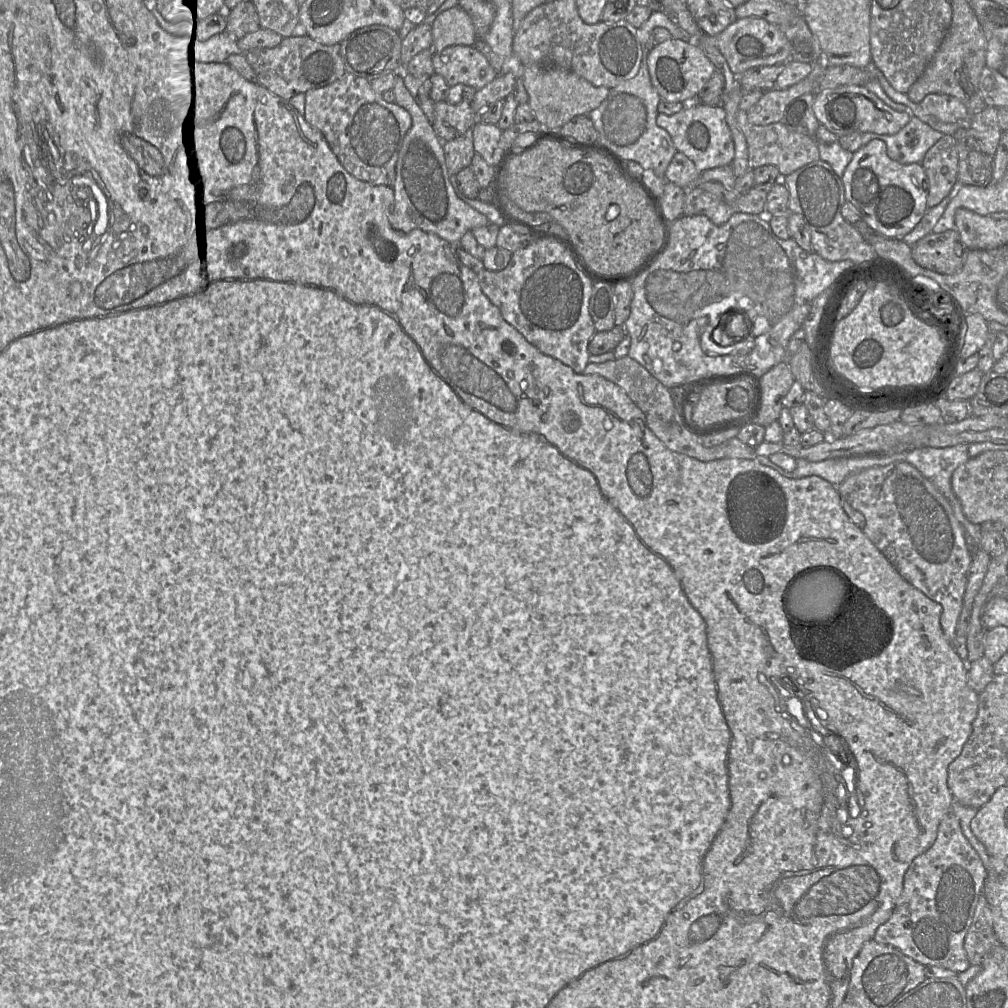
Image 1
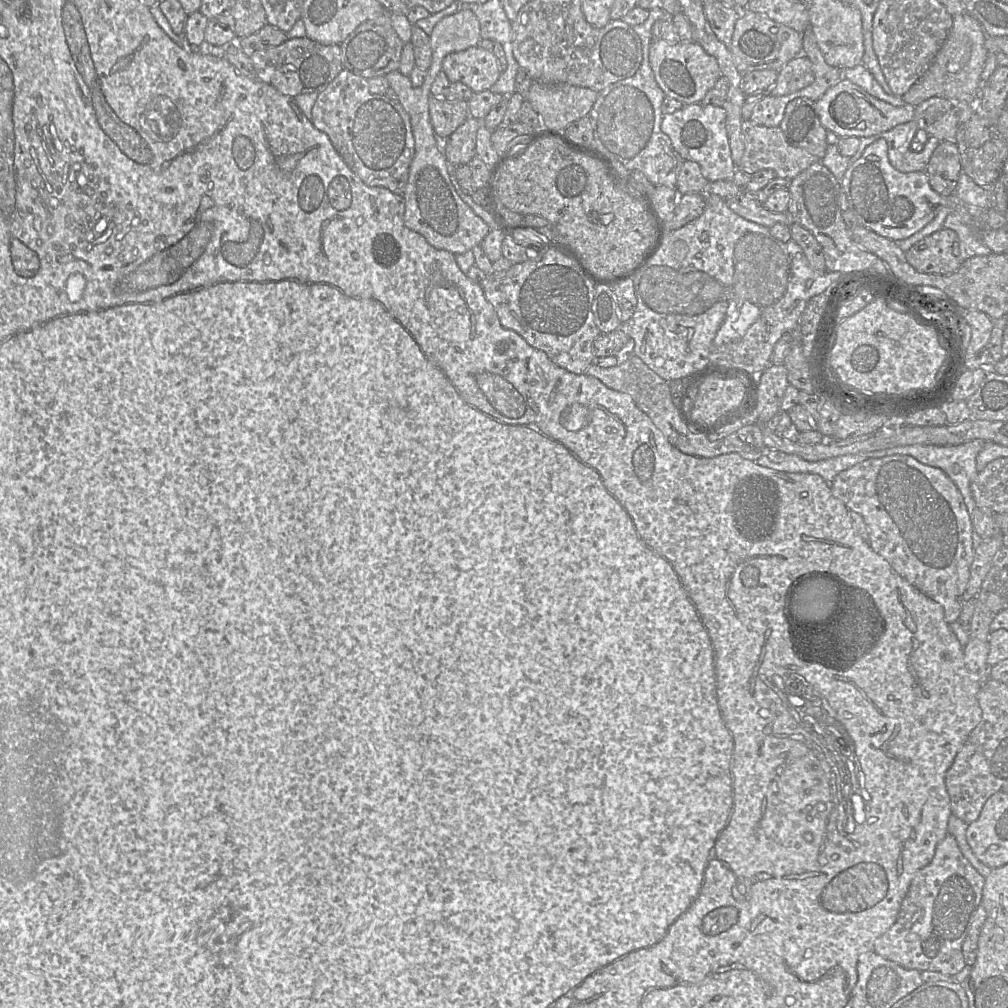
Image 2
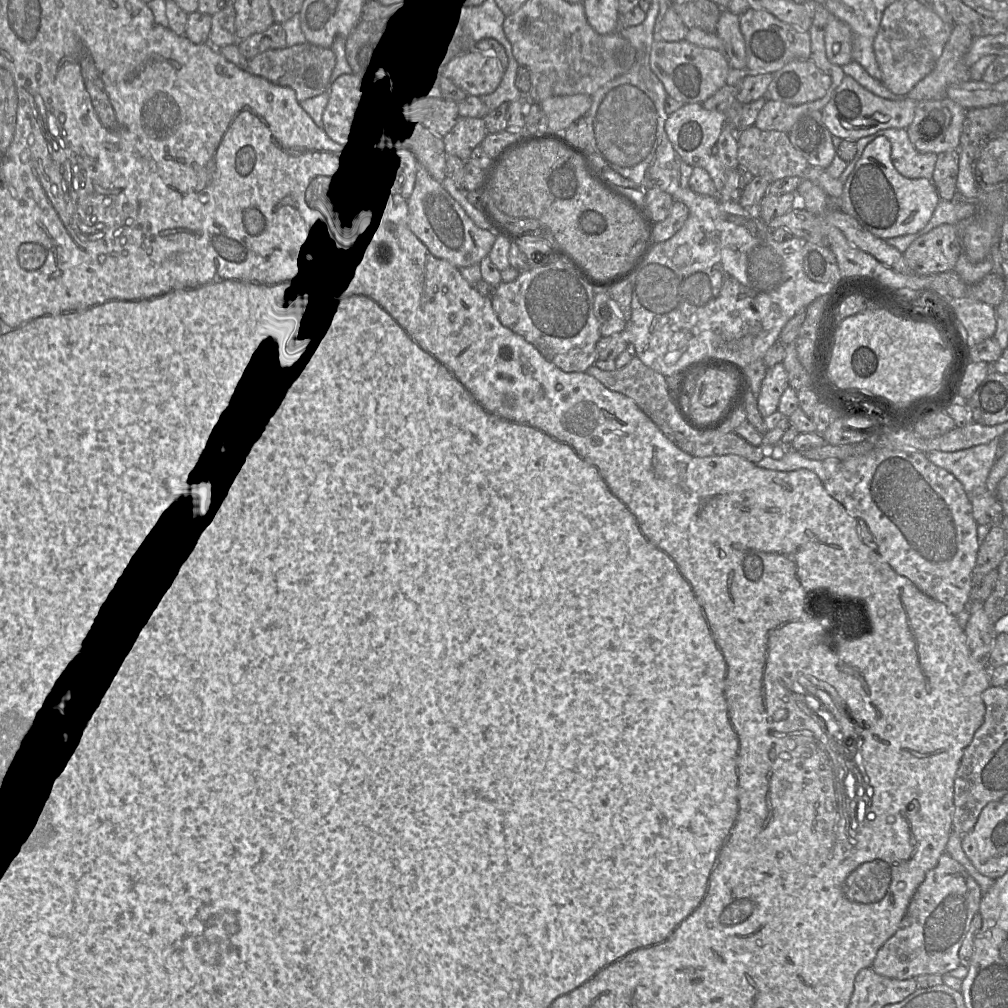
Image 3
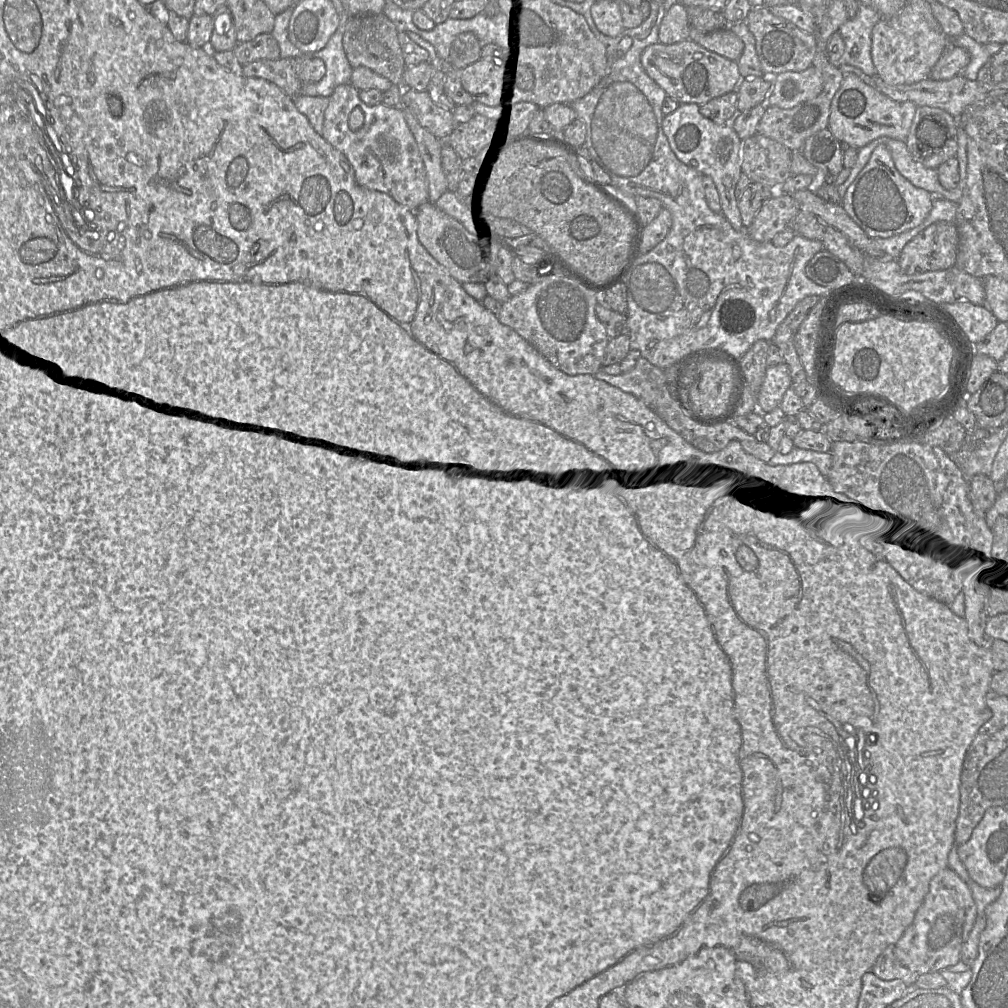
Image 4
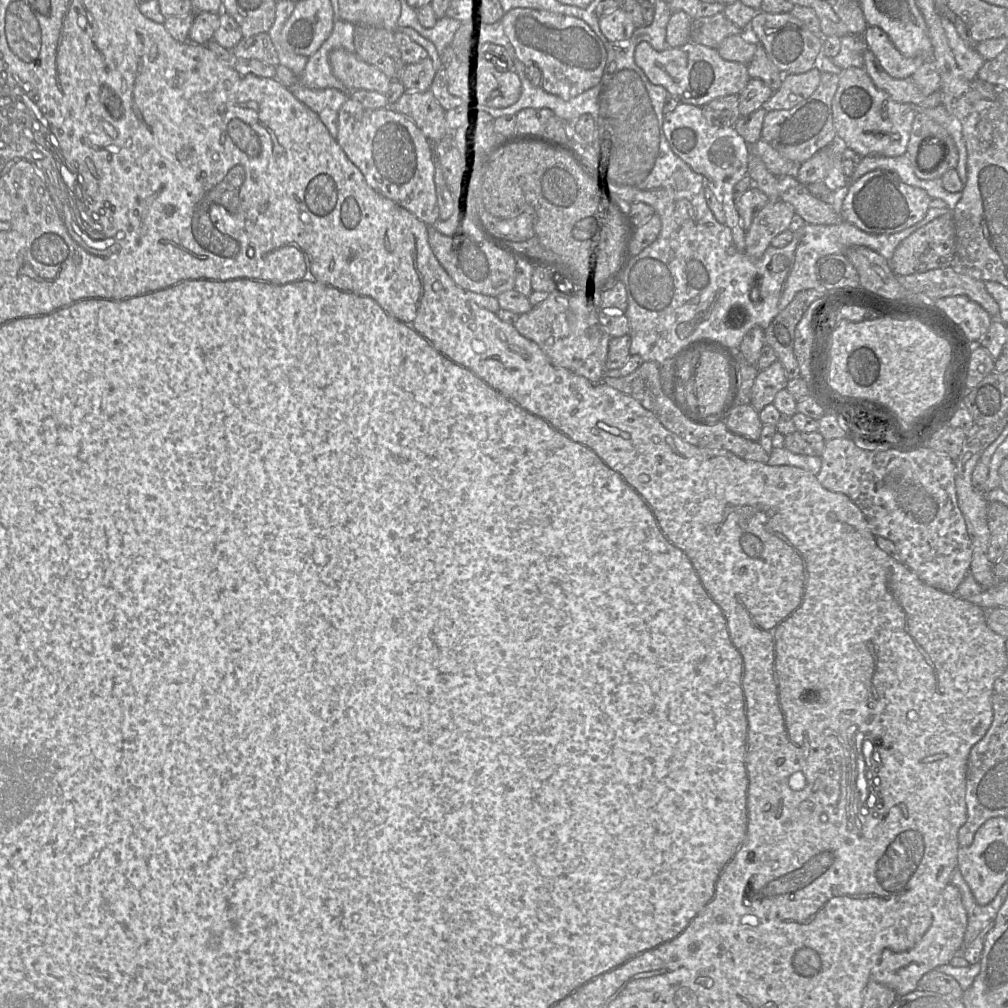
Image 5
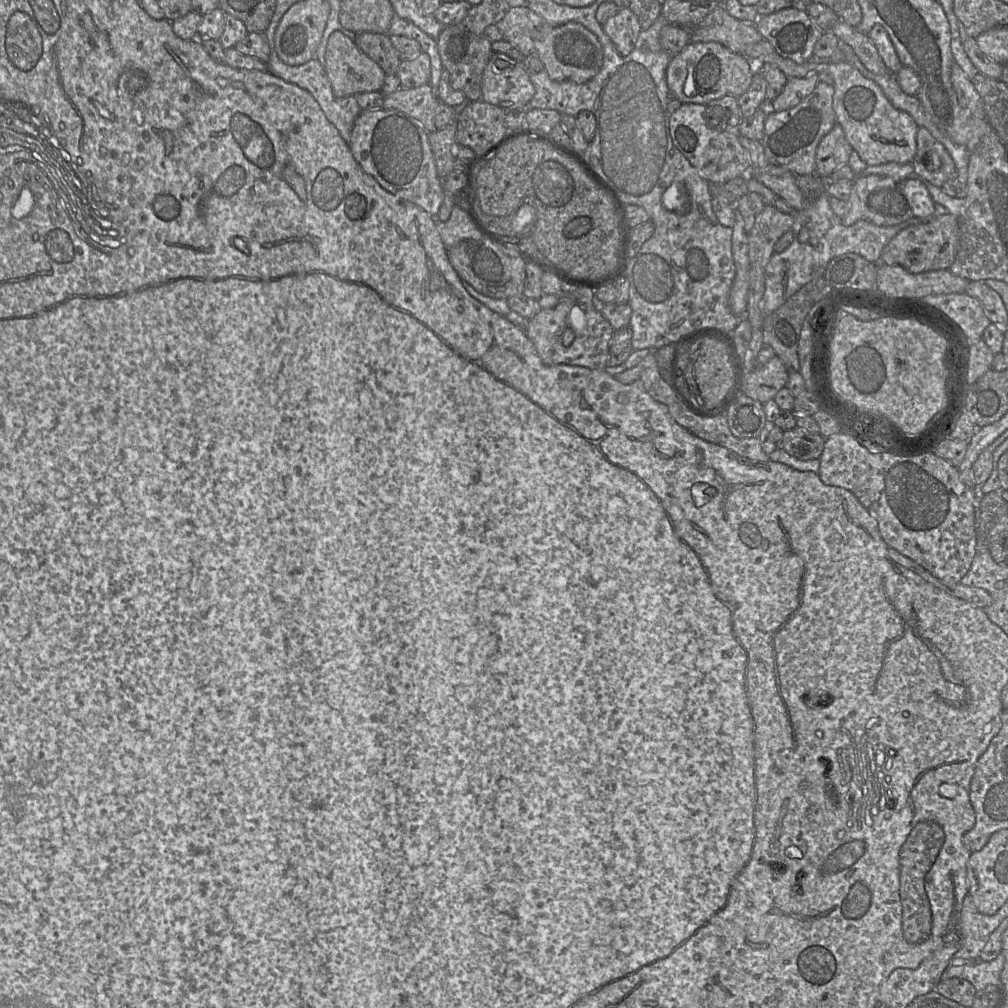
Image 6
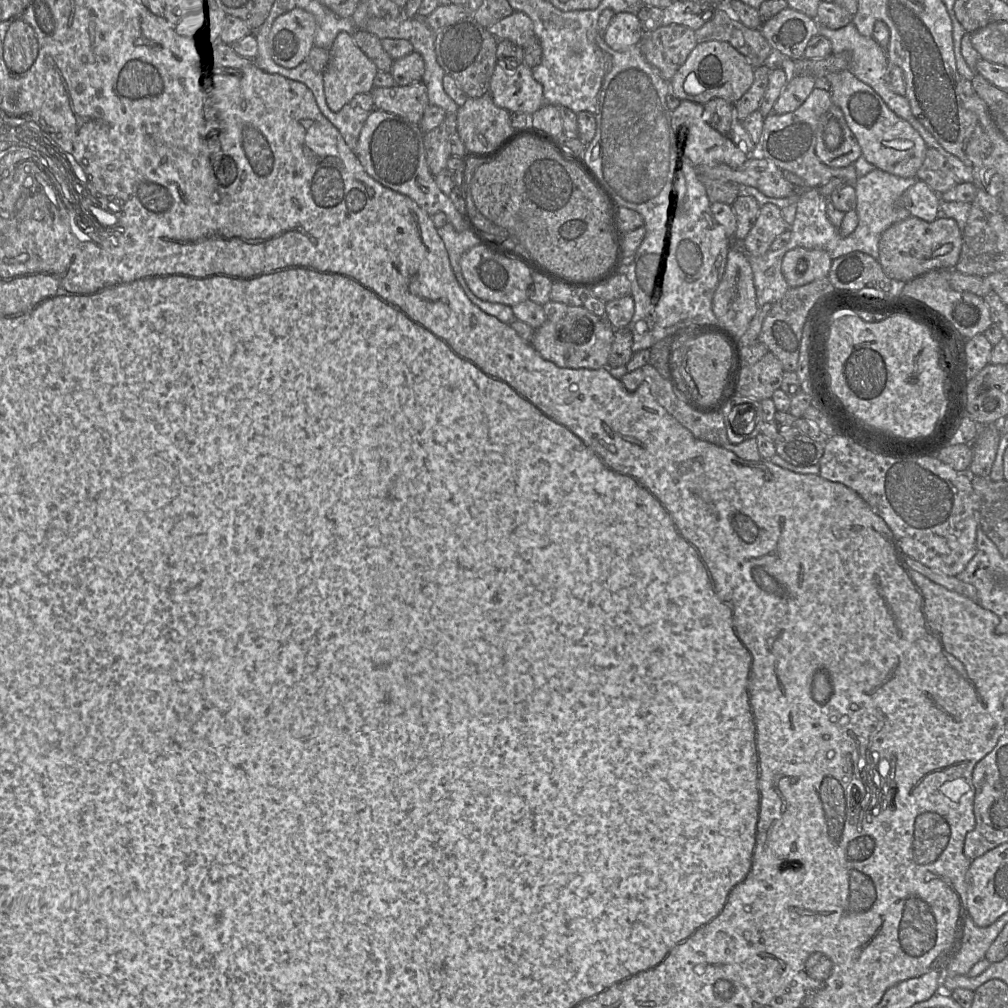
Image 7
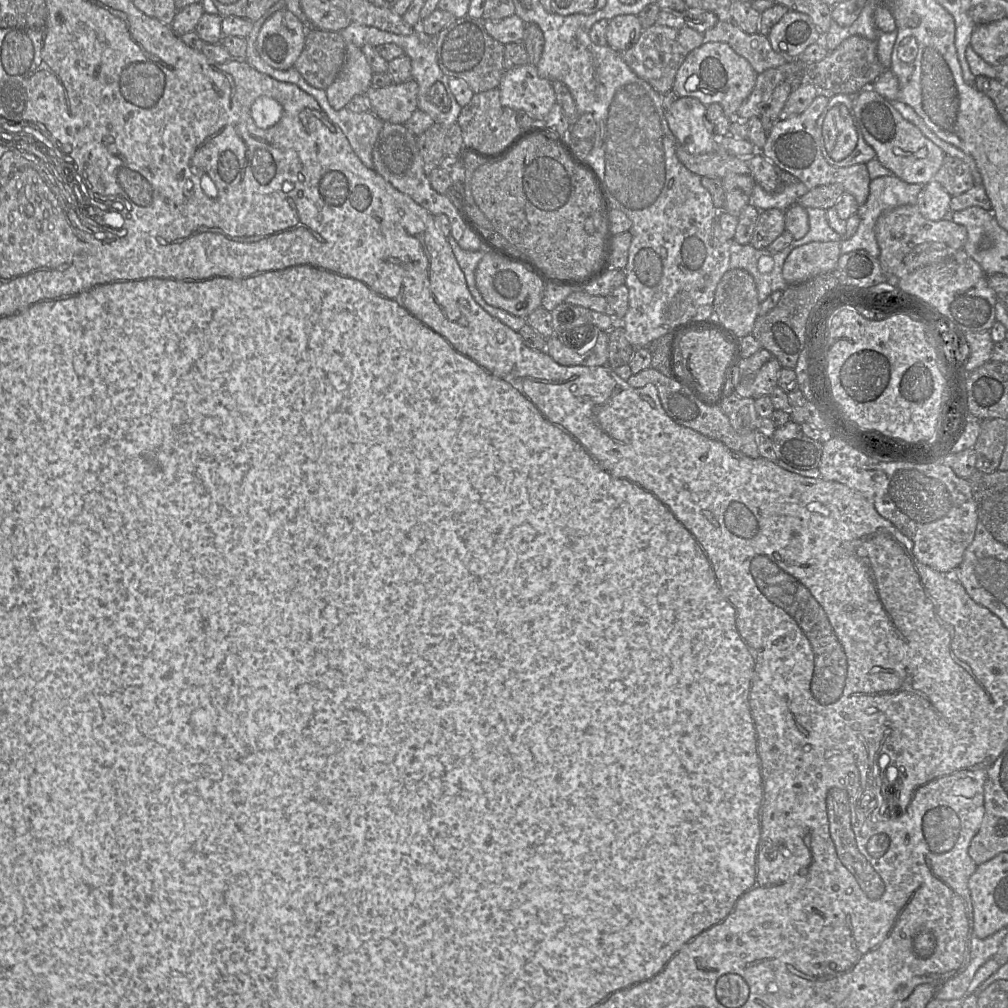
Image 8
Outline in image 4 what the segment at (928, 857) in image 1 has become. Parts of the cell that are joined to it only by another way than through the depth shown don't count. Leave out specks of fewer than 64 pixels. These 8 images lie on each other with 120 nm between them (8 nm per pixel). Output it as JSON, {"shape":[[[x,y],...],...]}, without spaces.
{"shape":[[[951,868],[943,869],[931,879],[929,891],[917,910],[912,924],[896,943],[887,947],[879,955],[871,971],[880,979],[900,979],[907,986],[916,987],[914,984],[919,976],[939,972],[960,961],[962,946],[967,940],[977,916],[977,907],[968,885]]]}

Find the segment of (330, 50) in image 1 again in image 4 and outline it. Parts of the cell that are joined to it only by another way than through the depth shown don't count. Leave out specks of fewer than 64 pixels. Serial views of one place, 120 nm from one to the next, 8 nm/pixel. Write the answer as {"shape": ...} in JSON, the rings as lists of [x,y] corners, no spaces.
{"shape":[[[305,54],[276,60],[256,60],[241,67],[243,76],[266,79],[292,98],[302,95],[305,85],[320,81],[325,73],[326,66],[322,59]]]}

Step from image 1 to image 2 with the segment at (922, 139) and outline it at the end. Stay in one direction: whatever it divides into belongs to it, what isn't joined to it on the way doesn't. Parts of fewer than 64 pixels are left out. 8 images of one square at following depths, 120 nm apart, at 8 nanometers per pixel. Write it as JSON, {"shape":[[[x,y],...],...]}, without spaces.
{"shape":[[[913,119],[895,128],[876,134],[870,137],[860,138],[859,149],[850,158],[850,165],[857,161],[865,151],[866,147],[878,139],[885,139],[888,145],[888,159],[890,164],[903,173],[925,171],[931,155],[940,141],[937,138],[929,137],[921,152],[914,152],[911,143],[916,136],[918,126]]]}

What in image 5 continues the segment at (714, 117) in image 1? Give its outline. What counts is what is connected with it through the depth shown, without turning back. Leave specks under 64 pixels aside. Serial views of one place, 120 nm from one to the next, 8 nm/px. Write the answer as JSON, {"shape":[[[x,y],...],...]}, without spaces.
{"shape":[[[679,103],[673,112],[666,114],[663,129],[674,154],[714,187],[725,212],[725,225],[732,231],[734,244],[740,252],[745,252],[746,230],[736,208],[734,187],[747,175],[750,146],[734,127],[709,124],[703,116],[702,107],[691,104]]]}

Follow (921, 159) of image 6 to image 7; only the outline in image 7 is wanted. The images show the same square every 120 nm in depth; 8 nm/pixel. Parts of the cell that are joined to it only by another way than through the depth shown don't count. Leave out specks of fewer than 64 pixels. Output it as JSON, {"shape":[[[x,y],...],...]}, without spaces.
{"shape":[[[928,148],[916,178],[925,182],[934,192],[943,194],[962,183],[952,165],[936,149]]]}

